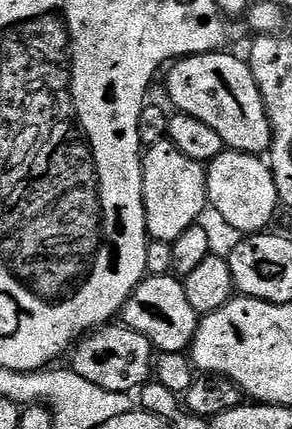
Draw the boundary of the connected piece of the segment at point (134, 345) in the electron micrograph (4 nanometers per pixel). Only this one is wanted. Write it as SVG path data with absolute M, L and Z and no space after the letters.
M112 323L86 334L74 346L70 354L72 357L69 368L81 379L89 379L89 383L97 383L97 387L105 387L109 391L118 393L134 394L152 380L151 353L153 354L153 347L149 339L145 339L145 335L122 324Z

